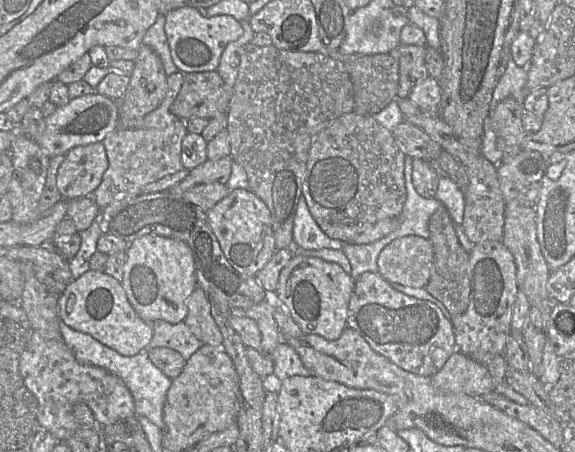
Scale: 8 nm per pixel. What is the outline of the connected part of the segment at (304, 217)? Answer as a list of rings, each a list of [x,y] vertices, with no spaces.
[[[303,195],[299,199],[294,218],[293,241],[295,246],[305,250],[342,250],[346,244],[341,240],[331,239],[321,230],[312,217]]]

